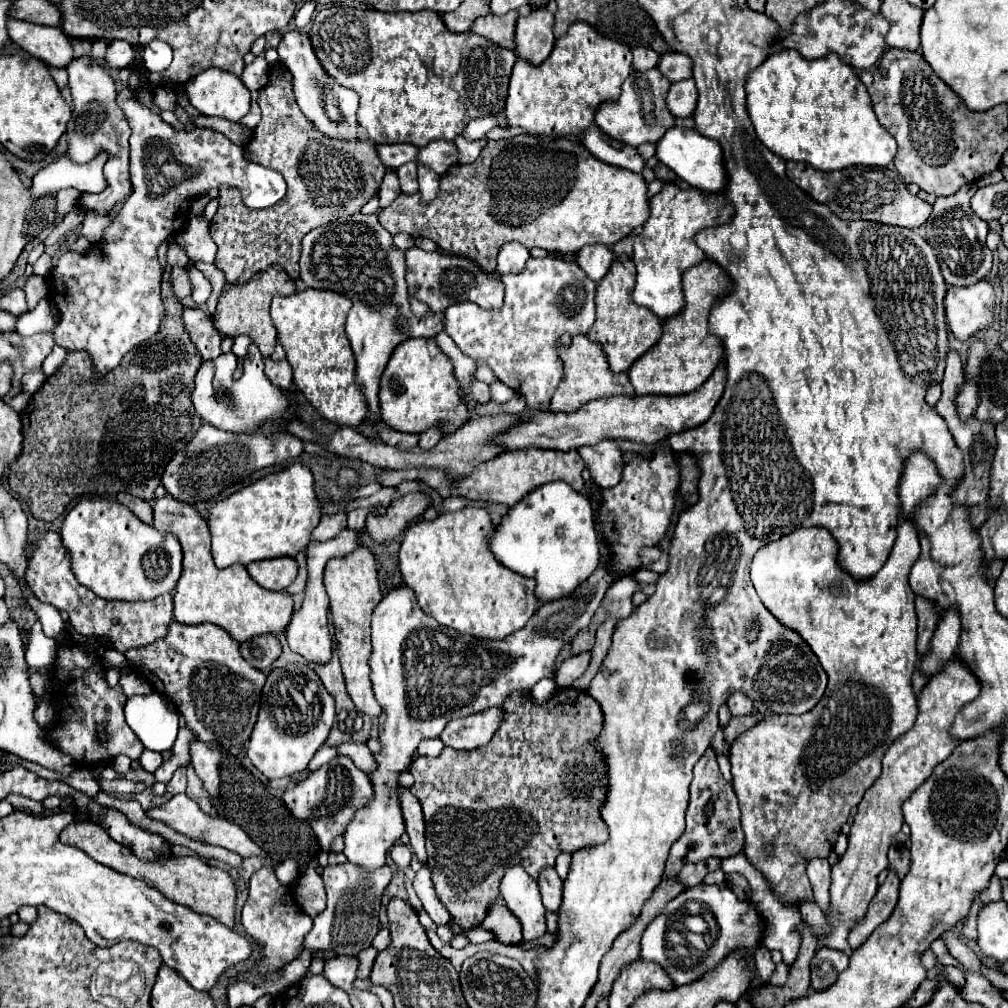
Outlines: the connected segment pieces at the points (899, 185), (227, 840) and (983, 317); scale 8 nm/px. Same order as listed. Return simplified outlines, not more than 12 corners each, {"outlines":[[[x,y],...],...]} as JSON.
{"outlines":[[[849,166],[787,176],[843,220],[919,228],[931,204],[899,172]],[[175,794],[147,816],[247,858],[263,852],[237,824]],[[991,282],[949,286],[945,314],[957,340],[993,322]]]}

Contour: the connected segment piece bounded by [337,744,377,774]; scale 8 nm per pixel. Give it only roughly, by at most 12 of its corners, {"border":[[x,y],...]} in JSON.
{"border":[[341,744],[337,756],[349,756],[365,774],[377,762],[367,744]]}

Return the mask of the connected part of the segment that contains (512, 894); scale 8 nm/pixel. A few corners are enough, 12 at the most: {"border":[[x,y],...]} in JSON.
{"border":[[521,866],[505,872],[501,896],[523,942],[547,934],[539,886]]}

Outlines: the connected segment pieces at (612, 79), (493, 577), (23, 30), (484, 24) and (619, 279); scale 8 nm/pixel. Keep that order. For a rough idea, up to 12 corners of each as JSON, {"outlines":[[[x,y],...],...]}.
{"outlines":[[[575,22],[517,60],[505,120],[579,138],[617,100],[631,50]],[[475,506],[413,522],[399,568],[421,610],[501,640],[537,612],[535,580],[489,548]],[[7,20],[11,40],[49,66],[73,60],[61,28]],[[487,14],[475,20],[471,32],[503,48],[513,48],[519,14]],[[613,260],[597,284],[597,320],[613,372],[627,372],[663,334],[631,298],[635,266]]]}

